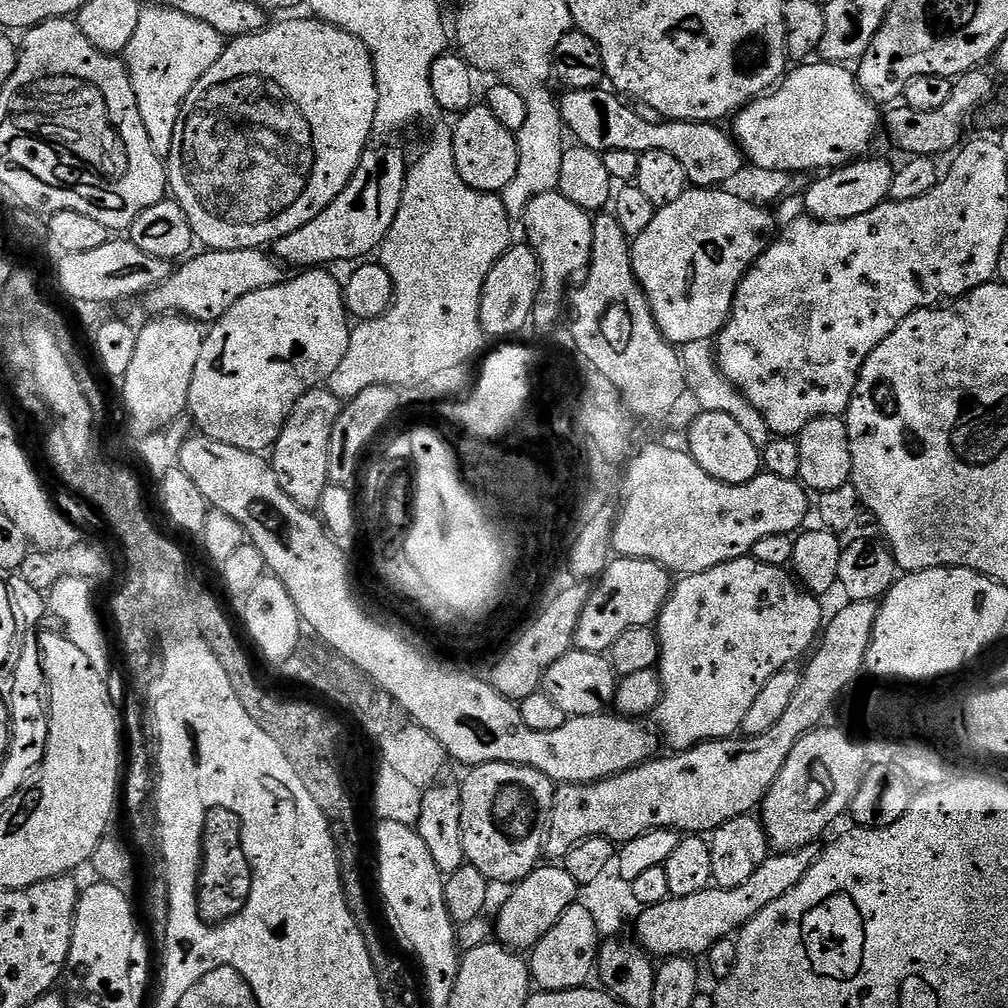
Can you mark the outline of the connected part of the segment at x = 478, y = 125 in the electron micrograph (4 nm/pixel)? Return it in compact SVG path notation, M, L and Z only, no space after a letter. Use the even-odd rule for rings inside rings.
M476 102L472 107L462 112L458 119L456 128L451 129L452 145L454 146L454 166L458 166L458 174L462 174L462 182L466 182L466 186L470 186L479 192L503 192L506 186L510 186L511 180L518 174L518 158L520 151L518 150L518 142L516 141L516 133L506 130L506 126L502 126L502 122L498 122L498 118L494 118L494 114L490 114L487 103Z

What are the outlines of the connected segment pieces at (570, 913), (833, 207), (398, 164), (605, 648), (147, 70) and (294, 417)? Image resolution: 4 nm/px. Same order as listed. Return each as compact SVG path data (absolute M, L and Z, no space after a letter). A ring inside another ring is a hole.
M587 903L571 904L554 922L551 930L543 936L530 952L530 976L537 989L574 990L583 988L593 979L598 968L598 957L602 935L595 924L594 915L590 914Z
M872 159L853 160L851 164L846 164L842 168L825 171L816 178L821 180L813 179L802 193L803 211L813 220L849 220L858 218L858 214L866 214L885 203L890 197L894 168L884 160Z
M369 147L362 154L358 170L350 178L346 190L302 230L278 238L274 245L275 259L292 270L311 270L332 266L339 260L360 262L377 251L398 214L402 190L408 177L409 161L396 148ZM364 256L364 257L363 257ZM292 267L292 268L291 268Z
M629 556L613 559L588 593L582 618L578 618L575 647L581 652L611 653L626 630L634 626L646 628L659 621L660 611L673 587L673 577L661 564Z
M145 7L138 18L134 38L130 38L130 46L122 53L130 86L134 86L134 98L138 98L138 114L142 114L146 134L150 134L150 146L154 146L154 154L162 158L170 154L174 130L190 90L194 90L202 74L218 62L221 49L212 48L212 39L211 26L190 14L176 8Z
M327 386L311 388L289 414L284 429L270 452L270 463L278 478L278 486L309 510L319 509L322 494L330 483L330 438L340 417L342 402Z

